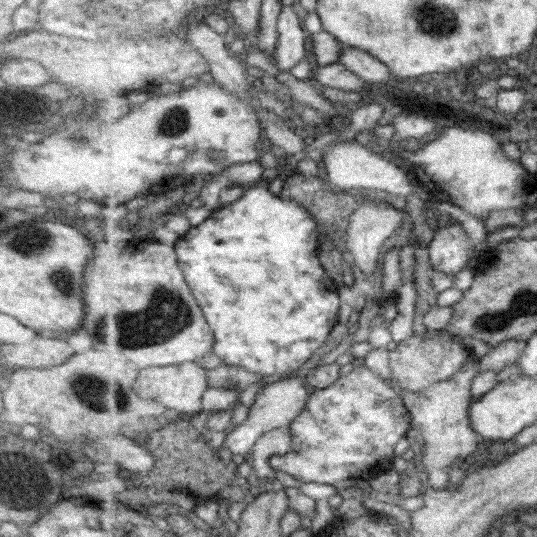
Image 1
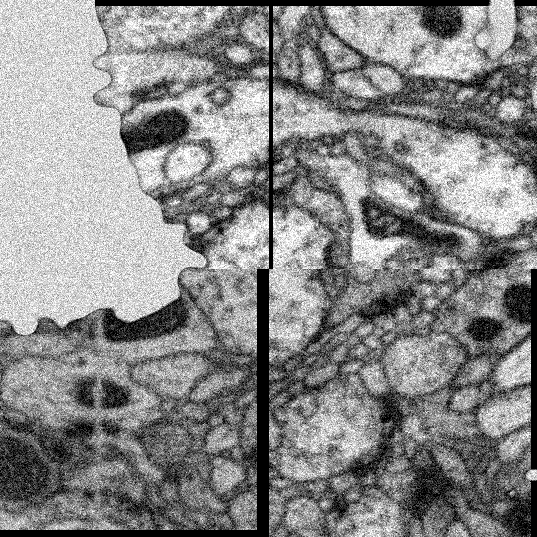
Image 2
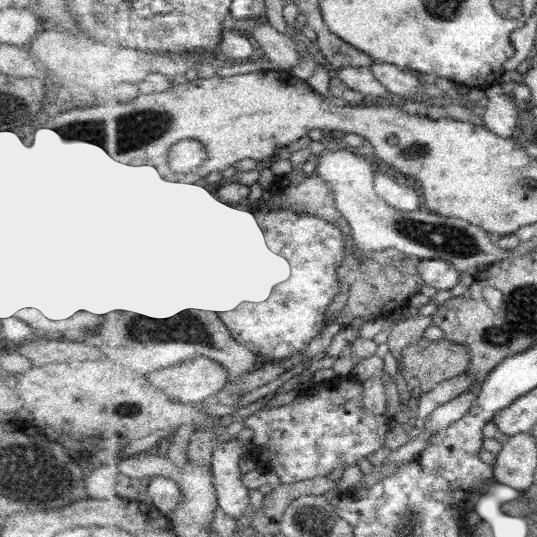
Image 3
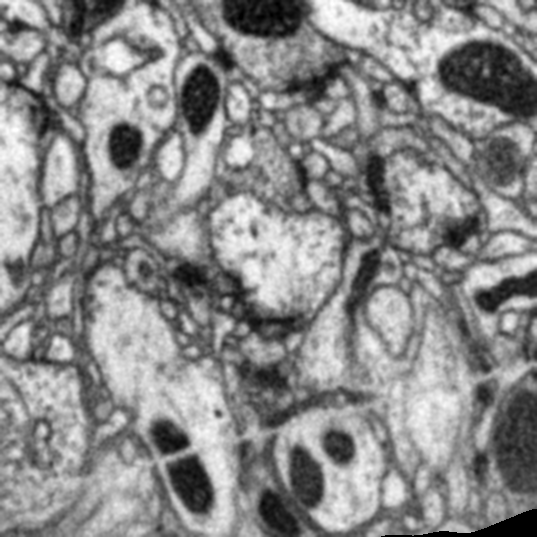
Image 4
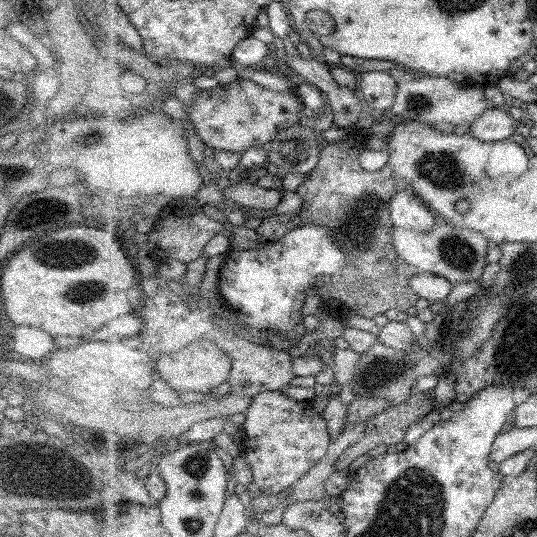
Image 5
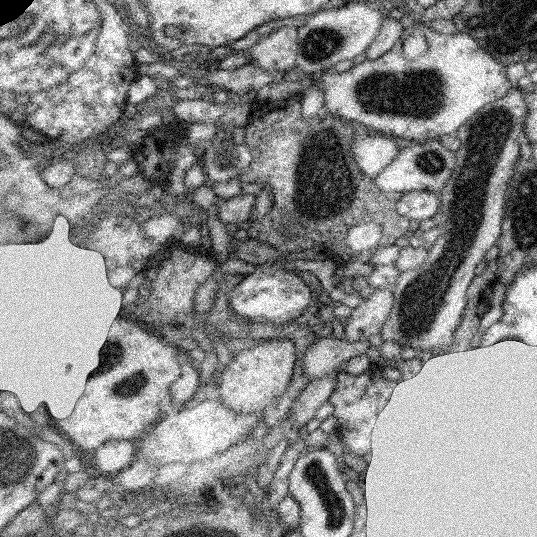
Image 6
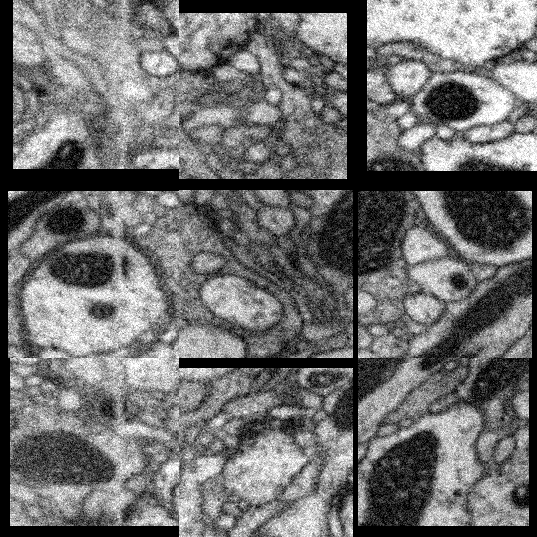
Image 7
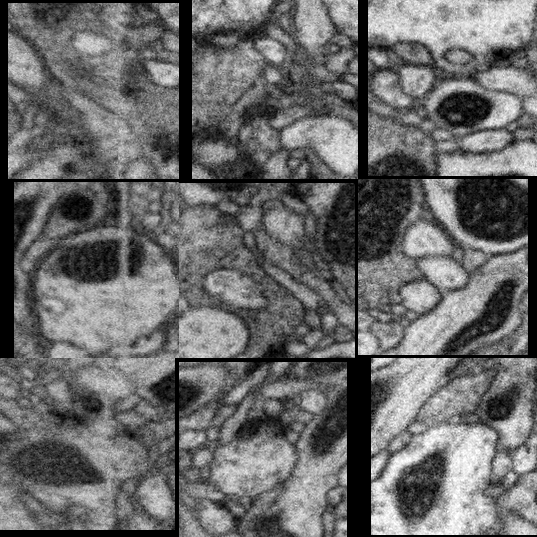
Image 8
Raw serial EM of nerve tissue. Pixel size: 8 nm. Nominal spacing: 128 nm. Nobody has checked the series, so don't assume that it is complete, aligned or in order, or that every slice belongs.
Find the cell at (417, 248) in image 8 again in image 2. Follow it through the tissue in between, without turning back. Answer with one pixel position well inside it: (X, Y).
(396, 192)

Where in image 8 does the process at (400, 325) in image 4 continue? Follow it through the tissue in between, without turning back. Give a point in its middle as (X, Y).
(205, 335)

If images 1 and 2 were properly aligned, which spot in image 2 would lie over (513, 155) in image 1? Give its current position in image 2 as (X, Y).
(517, 160)

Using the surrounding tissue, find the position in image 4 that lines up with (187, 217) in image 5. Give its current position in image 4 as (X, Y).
(239, 360)

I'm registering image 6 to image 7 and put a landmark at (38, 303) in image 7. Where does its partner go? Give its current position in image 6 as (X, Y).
(78, 412)

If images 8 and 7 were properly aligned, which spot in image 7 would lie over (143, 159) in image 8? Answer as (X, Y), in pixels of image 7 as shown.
(149, 146)

